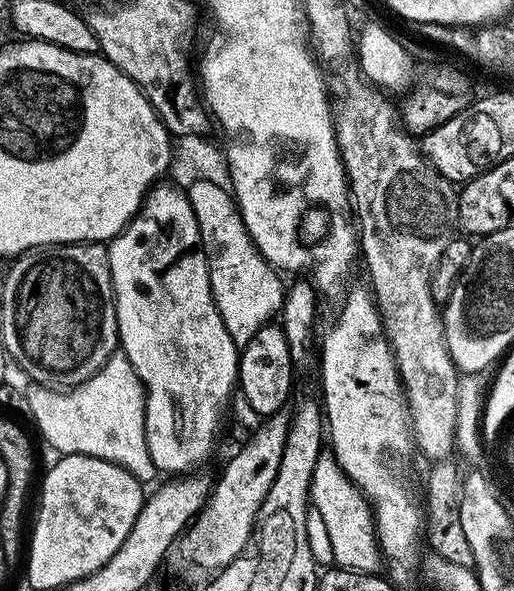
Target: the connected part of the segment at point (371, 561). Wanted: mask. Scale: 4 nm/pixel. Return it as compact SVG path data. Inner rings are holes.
M321 449L318 460L314 464L310 502L314 507L314 512L322 516L322 520L326 523L326 532L330 535L330 546L334 548L334 556L336 557L335 565L337 567L346 570L372 572L377 569L376 565L381 565L382 551L376 537L376 524L372 507L363 492L360 491L360 487L355 486L355 484L344 475L344 470L338 464L336 457L333 456L331 449Z

